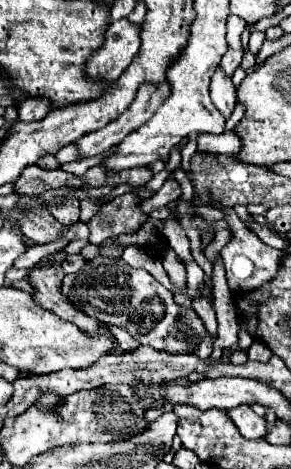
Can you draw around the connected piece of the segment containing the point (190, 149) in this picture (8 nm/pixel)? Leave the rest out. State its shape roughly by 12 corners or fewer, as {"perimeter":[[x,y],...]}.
{"perimeter":[[196,139],[181,150],[181,167],[190,171],[191,157],[197,152]]}

